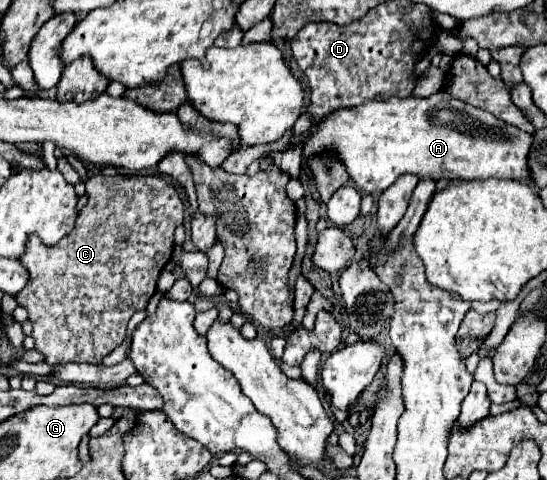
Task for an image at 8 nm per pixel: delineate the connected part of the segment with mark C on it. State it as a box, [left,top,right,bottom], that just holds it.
[16,176,184,366]

